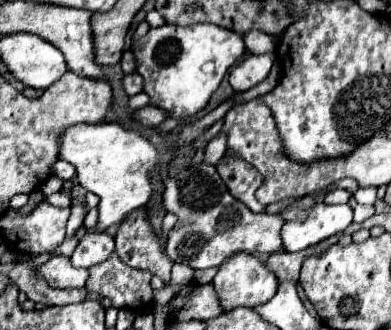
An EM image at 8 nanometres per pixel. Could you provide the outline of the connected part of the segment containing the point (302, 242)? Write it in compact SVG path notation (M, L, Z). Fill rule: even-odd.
M325 202L315 204L303 218L285 222L281 230L283 248L287 252L299 252L319 244L321 240L343 232L353 220L353 210L349 204L329 206Z

